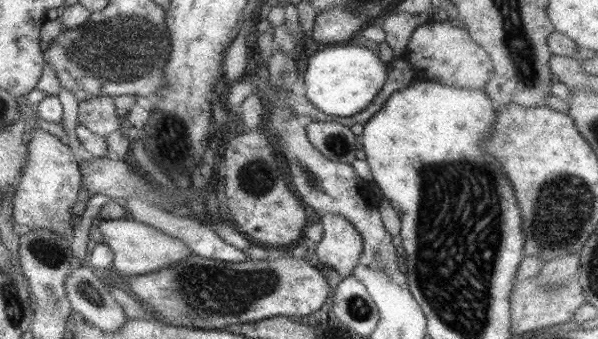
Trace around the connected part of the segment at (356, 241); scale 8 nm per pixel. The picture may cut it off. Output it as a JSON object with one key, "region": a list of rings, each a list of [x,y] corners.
{"region":[[[322,214],[323,235],[314,249],[321,263],[345,278],[352,275],[362,253],[361,236],[346,218],[338,214]]]}

